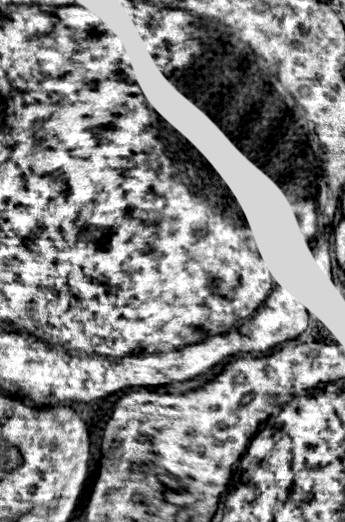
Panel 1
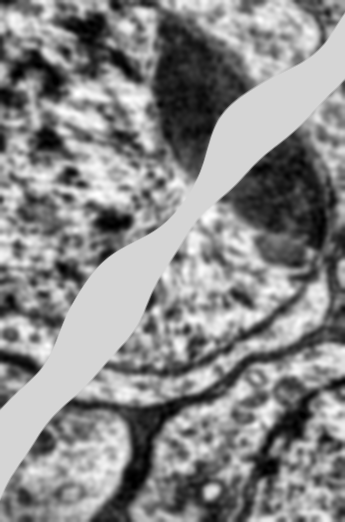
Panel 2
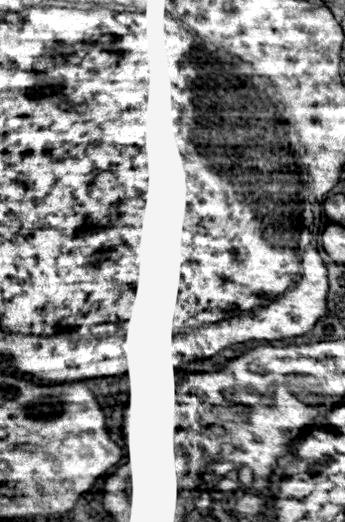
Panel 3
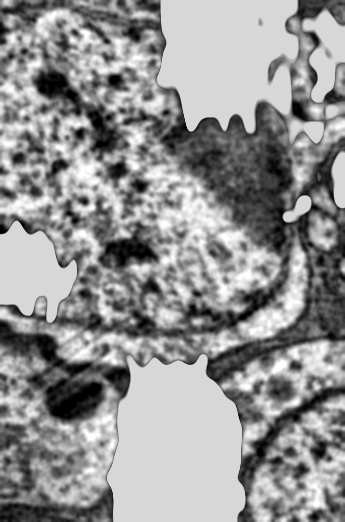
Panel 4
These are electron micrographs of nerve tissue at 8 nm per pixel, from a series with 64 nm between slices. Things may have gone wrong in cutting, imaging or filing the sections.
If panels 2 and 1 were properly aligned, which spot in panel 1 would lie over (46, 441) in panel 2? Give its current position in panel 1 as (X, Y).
(17, 458)

